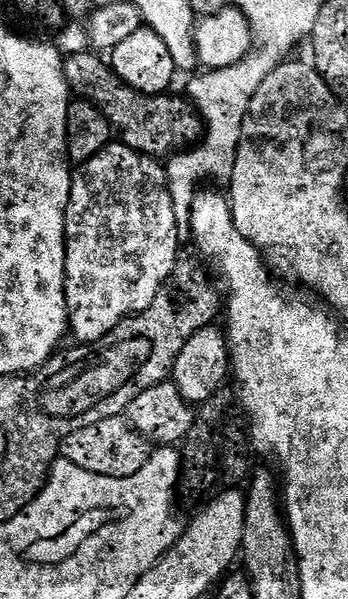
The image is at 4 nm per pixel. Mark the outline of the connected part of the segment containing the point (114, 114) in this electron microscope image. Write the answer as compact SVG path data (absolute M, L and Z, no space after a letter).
M95 51L76 52L64 61L64 73L69 89L79 99L91 100L102 110L102 114L112 123L113 133L119 143L133 148L143 156L171 158L178 152L191 149L203 137L206 125L196 111L195 104L183 95L147 96L122 82L111 63L104 64Z

